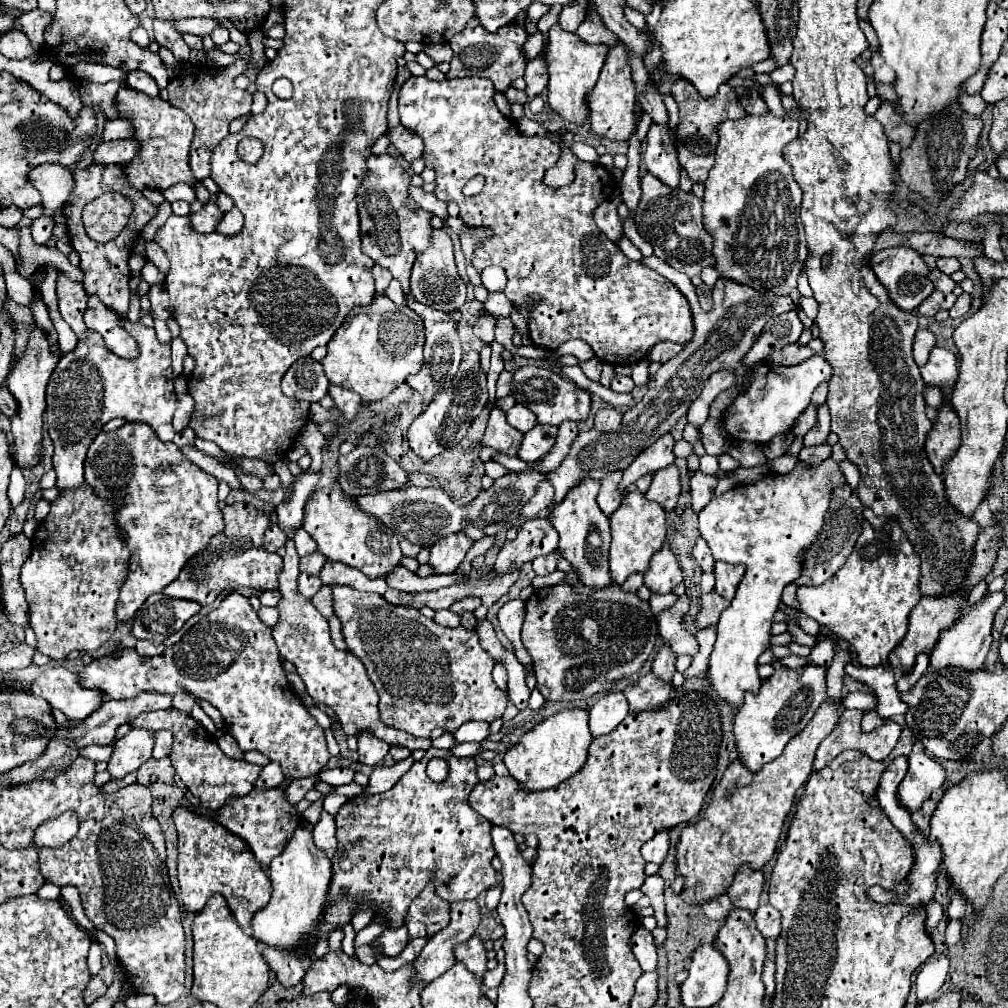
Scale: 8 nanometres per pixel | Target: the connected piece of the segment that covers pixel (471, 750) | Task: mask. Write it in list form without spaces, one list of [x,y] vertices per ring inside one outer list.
[[[463,742],[463,744],[455,744],[451,746],[451,750],[455,756],[475,756],[481,752],[481,746],[475,742]]]

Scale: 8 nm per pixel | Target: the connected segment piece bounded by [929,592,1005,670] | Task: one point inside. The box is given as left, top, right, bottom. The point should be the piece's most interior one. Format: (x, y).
(966, 643)

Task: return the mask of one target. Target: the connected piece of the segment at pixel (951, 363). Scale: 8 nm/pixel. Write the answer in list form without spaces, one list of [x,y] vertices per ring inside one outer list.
[[[933,348],[929,354],[929,362],[921,368],[921,376],[925,384],[931,386],[955,386],[957,380],[957,358],[945,348]]]

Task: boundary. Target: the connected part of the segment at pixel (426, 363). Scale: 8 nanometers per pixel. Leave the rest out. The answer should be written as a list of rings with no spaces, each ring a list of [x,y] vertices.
[[[405,296],[405,300],[407,300],[407,306],[409,306],[413,312],[417,312],[417,314],[421,316],[423,324],[425,324],[425,348],[423,348],[425,360],[423,360],[421,370],[419,370],[417,374],[411,374],[411,376],[407,378],[407,384],[409,384],[413,390],[417,390],[417,392],[423,396],[425,404],[427,404],[427,402],[433,400],[433,394],[435,394],[435,392],[447,390],[447,388],[451,386],[451,380],[453,380],[453,376],[455,376],[455,372],[457,372],[457,368],[459,368],[461,354],[463,354],[461,342],[459,342],[459,322],[455,322],[455,320],[451,318],[451,314],[437,312],[437,310],[433,310],[433,308],[429,308],[429,306],[423,306],[423,304],[419,304],[415,298],[411,298],[411,296]]]

